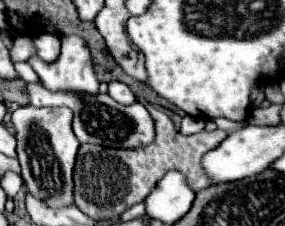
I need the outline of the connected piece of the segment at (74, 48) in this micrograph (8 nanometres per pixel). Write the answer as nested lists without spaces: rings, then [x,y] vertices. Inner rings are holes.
[[[65,36],[61,40],[61,56],[55,62],[45,64],[33,56],[29,58],[29,64],[39,74],[43,86],[51,92],[97,94],[99,90],[89,48],[79,36]]]

